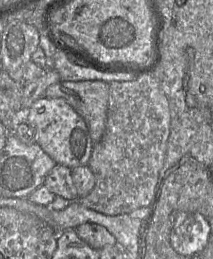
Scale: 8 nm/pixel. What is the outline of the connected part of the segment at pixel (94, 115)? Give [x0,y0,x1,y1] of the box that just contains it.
[44,81,109,148]

